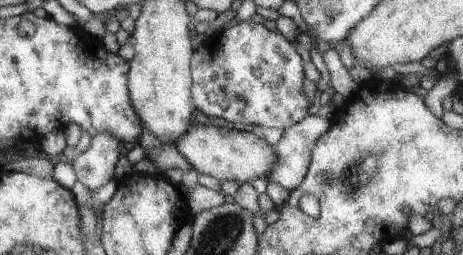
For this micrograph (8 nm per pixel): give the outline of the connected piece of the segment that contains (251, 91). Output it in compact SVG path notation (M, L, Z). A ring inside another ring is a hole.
M256 19L243 21L231 28L208 37L191 58L191 99L197 110L208 116L218 116L230 122L256 124L261 127L285 129L307 115L308 102L304 95L304 66L293 43L279 32L271 32Z

